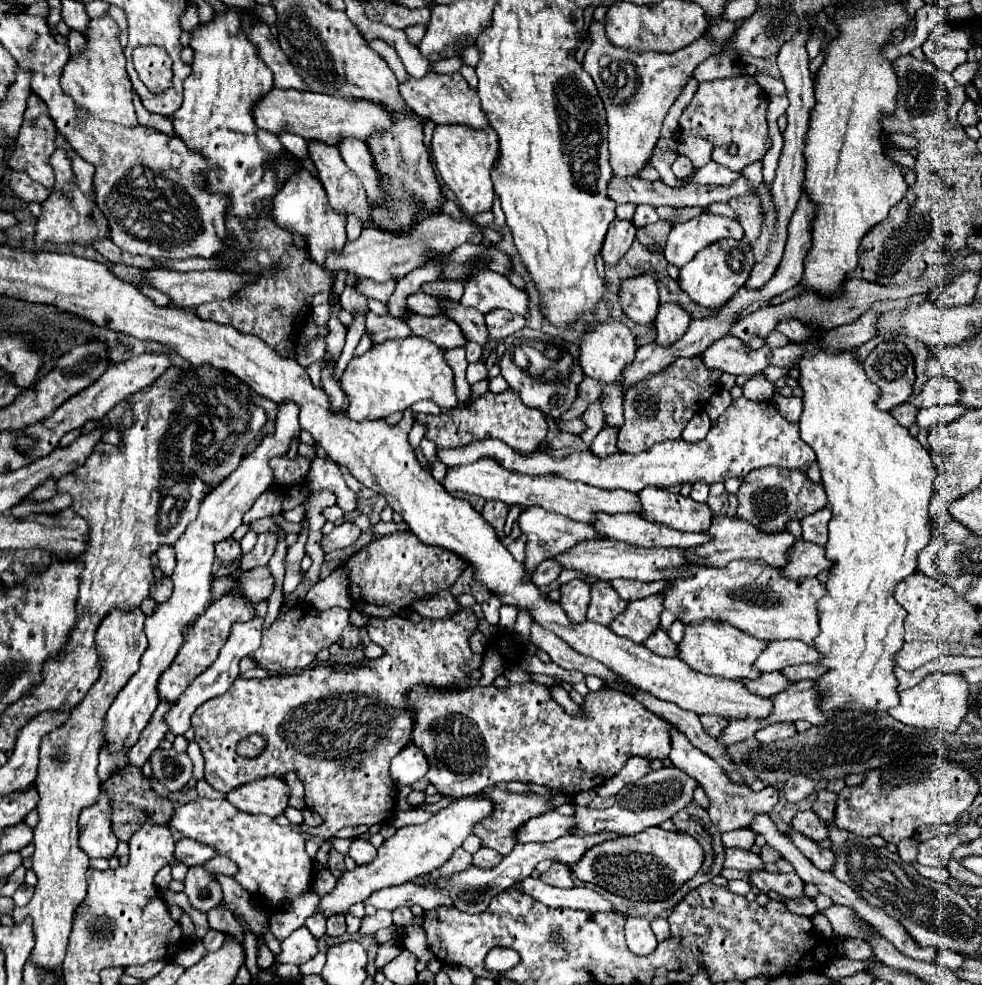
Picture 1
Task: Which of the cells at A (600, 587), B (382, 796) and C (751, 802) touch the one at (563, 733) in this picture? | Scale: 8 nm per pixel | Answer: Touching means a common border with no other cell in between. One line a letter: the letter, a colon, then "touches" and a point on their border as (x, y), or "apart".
A: apart
B: touches (425, 684)
C: touches (670, 741)

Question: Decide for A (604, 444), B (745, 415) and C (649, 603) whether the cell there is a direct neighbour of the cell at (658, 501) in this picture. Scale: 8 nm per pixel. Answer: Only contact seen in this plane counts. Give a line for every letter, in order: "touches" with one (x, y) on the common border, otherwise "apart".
A: apart
B: touches (651, 486)
C: apart

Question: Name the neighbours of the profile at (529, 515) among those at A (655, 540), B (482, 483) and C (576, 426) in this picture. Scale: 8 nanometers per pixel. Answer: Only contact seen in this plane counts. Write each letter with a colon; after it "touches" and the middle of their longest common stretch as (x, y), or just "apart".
A: touches (595, 530)
B: touches (558, 514)
C: apart

